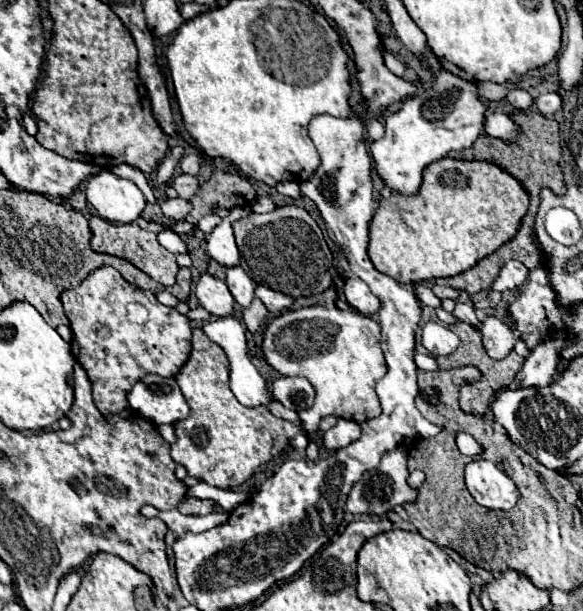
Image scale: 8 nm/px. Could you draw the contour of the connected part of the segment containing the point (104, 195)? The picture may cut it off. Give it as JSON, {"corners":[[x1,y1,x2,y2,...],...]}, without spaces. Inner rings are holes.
{"corners":[[108,169,92,175,86,181,84,193,98,215,112,223,136,221,146,205,142,191,132,181,118,177]]}

